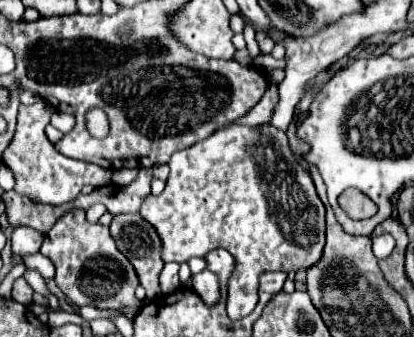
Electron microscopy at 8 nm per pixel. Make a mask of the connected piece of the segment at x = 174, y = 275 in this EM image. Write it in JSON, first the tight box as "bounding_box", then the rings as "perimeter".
{"bounding_box":[160,263,182,293],"perimeter":[[[166,263],[160,275],[160,285],[162,285],[162,293],[174,293],[176,289],[182,287],[180,279],[178,279],[178,263]]]}

